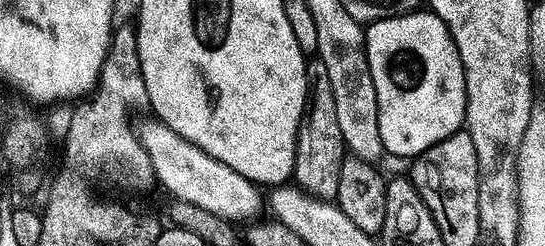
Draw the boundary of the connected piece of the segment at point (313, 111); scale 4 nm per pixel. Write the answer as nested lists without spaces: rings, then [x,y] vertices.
[[[319,59],[308,62],[309,83],[311,86],[311,104],[307,109],[307,116],[301,126],[301,134],[297,137],[297,167],[295,181],[301,189],[312,197],[321,201],[336,202],[339,195],[339,175],[343,171],[343,163],[347,156],[343,131],[339,131],[337,122],[337,108],[335,107],[335,91],[331,87],[331,79],[327,67]]]

